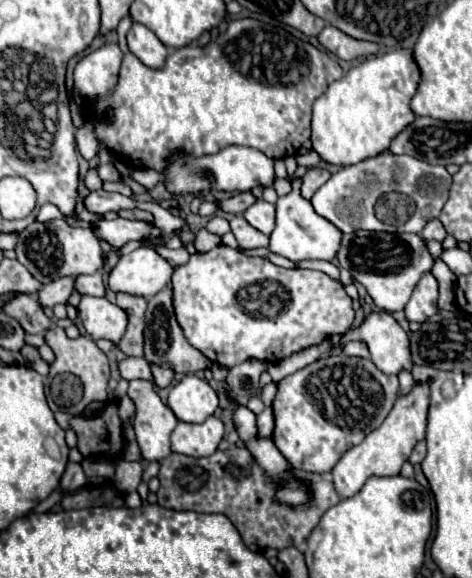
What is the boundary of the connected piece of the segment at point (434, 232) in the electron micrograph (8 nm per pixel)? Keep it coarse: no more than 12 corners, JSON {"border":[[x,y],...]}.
{"border":[[428,220],[422,238],[442,242],[446,230],[440,220]]}

